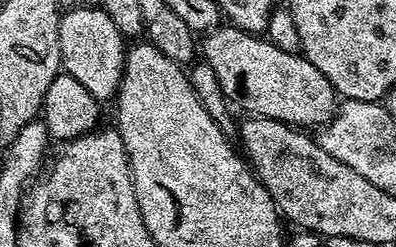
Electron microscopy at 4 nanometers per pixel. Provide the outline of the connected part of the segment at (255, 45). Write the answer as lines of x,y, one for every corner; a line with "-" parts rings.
229,23
219,24
203,37
206,38
200,41
201,56
210,64
212,71
216,71
216,79
220,79
220,87
226,92
227,98
235,106
243,105
247,109
247,114
285,121
295,127
308,127
306,125
321,127
334,117
336,112
334,89
325,75
316,71
316,67
312,67
312,63
305,57
297,53
280,51
280,47
273,45
265,36
246,33

